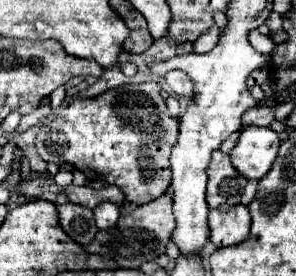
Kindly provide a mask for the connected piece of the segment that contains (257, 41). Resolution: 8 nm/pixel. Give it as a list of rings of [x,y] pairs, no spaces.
[[[257,29],[249,32],[248,40],[253,48],[265,55],[269,55],[275,46],[269,36],[262,35]]]

